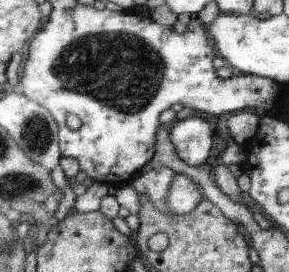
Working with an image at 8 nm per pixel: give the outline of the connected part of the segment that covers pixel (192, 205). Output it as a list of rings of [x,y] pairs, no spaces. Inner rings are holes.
[[[178,174],[172,182],[168,200],[170,200],[170,206],[176,212],[176,216],[186,216],[190,212],[196,212],[200,208],[200,204],[206,200],[206,196],[200,190],[200,186],[190,180],[190,176]]]

